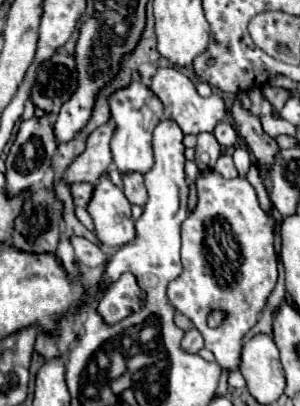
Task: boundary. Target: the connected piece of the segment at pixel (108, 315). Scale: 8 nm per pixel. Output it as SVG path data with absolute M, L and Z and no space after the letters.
M126 272L116 282L108 284L104 296L98 300L98 314L106 324L116 324L132 312L140 312L144 298L146 292L138 286L136 276L132 272Z

